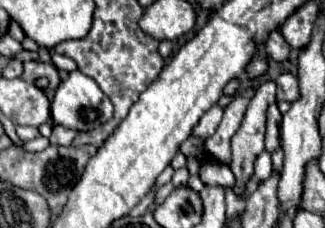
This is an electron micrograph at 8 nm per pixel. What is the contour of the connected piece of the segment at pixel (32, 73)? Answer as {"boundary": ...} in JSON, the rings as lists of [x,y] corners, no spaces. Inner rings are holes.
{"boundary":[[[34,60],[24,62],[24,72],[22,72],[22,80],[24,80],[24,82],[34,82],[34,80],[40,78],[40,76],[46,76],[49,80],[48,86],[44,89],[45,92],[55,91],[58,84],[60,84],[58,70],[56,70],[52,64],[34,62]]]}

